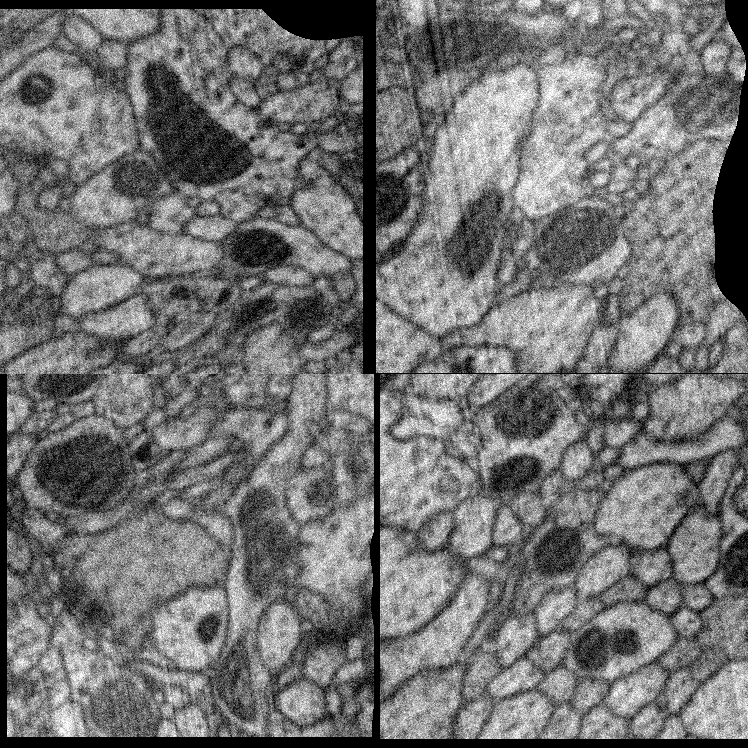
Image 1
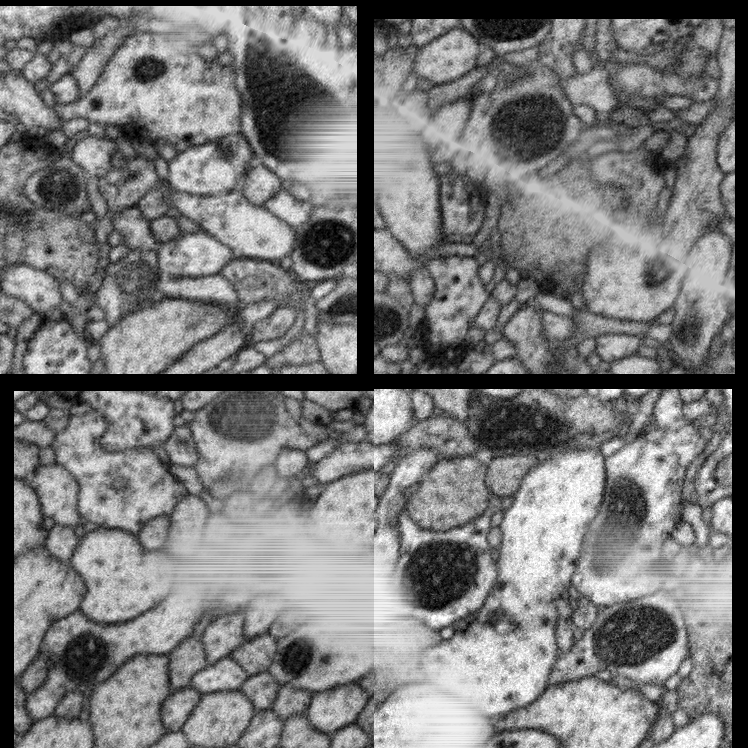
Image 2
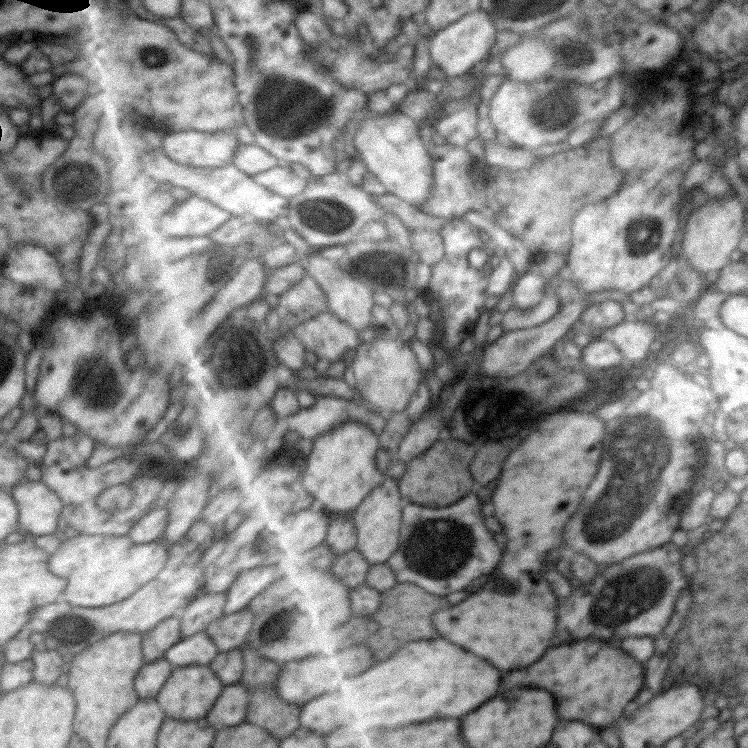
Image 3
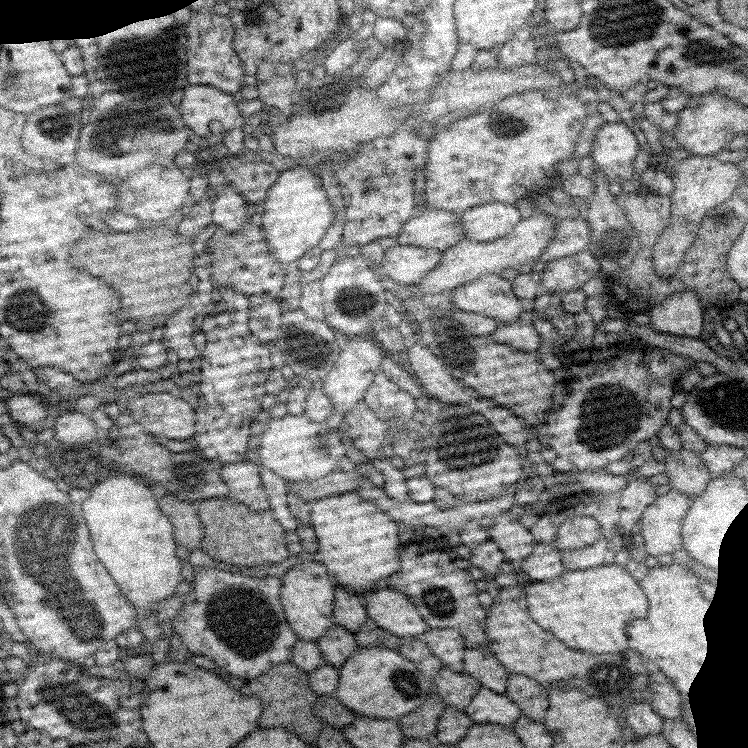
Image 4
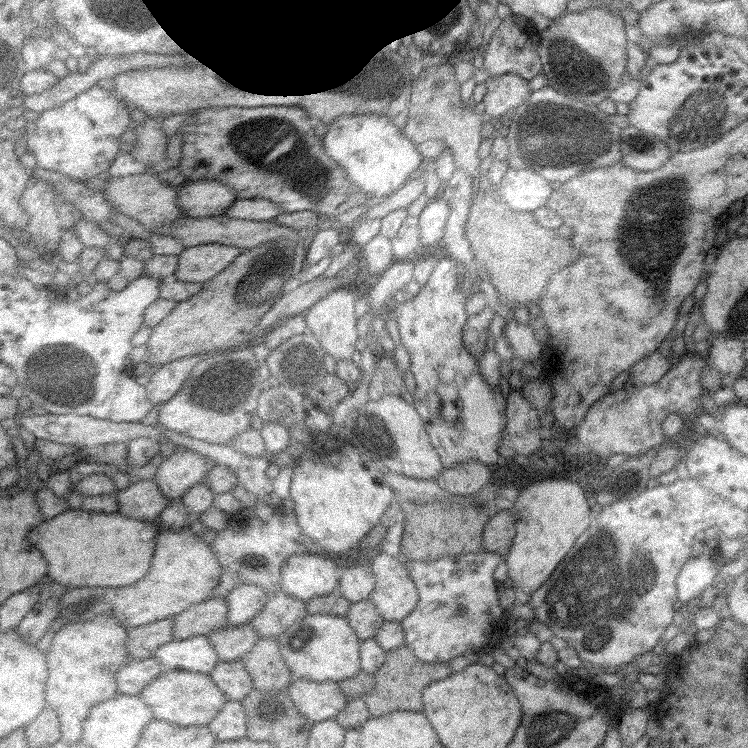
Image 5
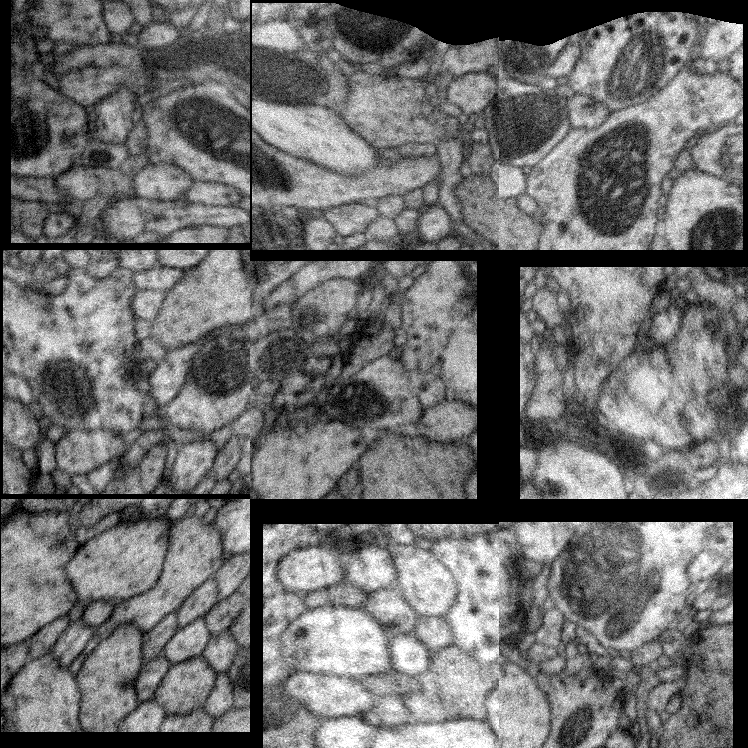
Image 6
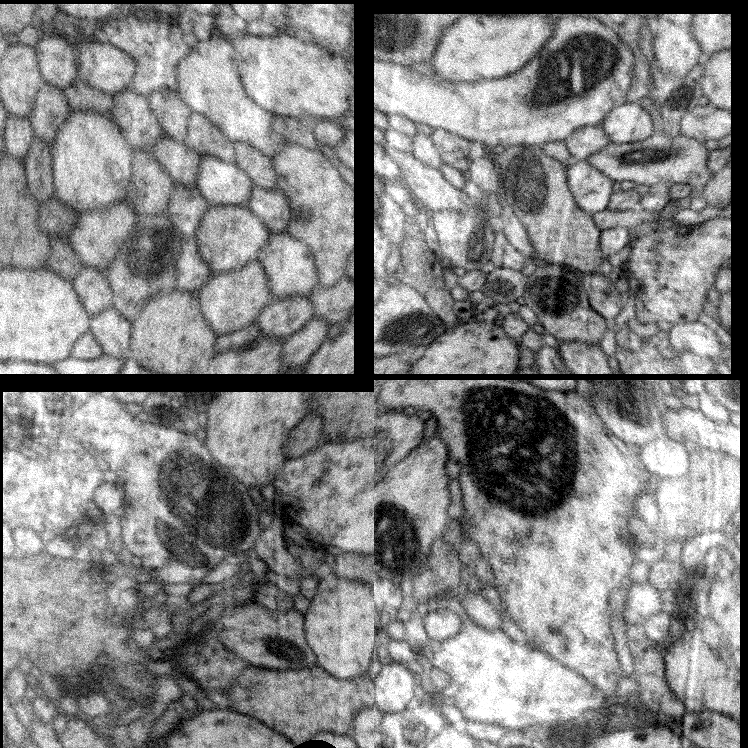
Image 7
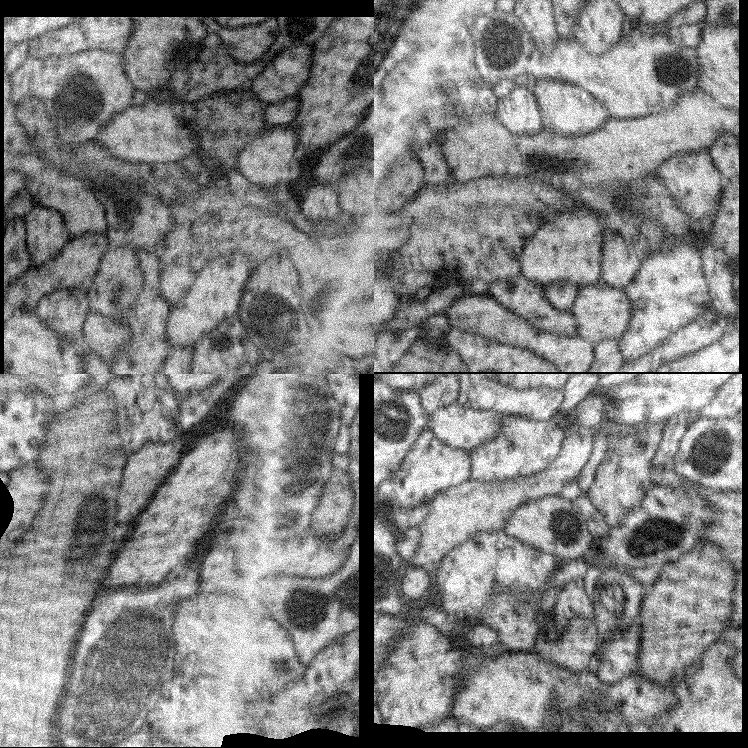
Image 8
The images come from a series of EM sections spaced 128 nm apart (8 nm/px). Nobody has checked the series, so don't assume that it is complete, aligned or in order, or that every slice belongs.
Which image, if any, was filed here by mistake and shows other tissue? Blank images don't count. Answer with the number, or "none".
8

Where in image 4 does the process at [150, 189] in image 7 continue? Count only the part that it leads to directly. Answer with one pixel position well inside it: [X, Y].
[423, 724]

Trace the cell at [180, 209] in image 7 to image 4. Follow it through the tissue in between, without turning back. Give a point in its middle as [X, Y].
[453, 726]

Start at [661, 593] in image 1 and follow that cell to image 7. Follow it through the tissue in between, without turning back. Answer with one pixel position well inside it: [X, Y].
[50, 109]

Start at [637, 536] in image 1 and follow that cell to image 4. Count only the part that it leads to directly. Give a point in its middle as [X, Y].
[359, 545]

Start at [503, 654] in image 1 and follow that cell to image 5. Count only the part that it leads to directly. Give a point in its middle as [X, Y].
[203, 617]

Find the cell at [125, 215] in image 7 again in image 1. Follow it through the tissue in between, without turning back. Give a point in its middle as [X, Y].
[626, 696]

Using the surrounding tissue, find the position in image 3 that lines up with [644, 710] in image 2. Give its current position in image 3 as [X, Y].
[641, 667]

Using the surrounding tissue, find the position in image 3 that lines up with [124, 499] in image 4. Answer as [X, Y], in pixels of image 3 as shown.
[552, 425]

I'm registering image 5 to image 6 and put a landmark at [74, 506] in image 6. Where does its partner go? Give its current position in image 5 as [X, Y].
[47, 479]

